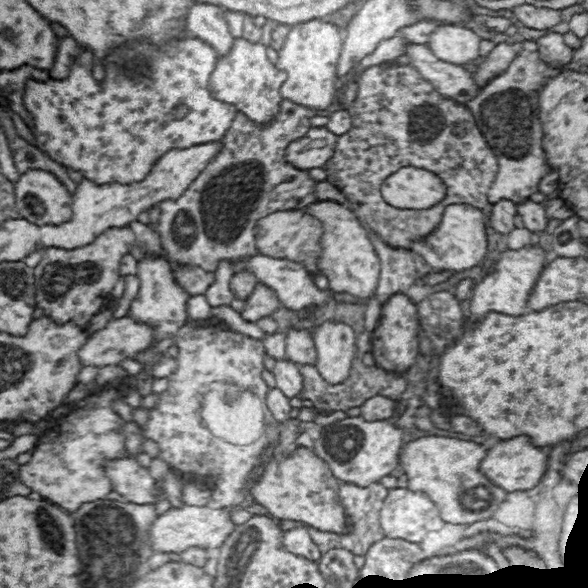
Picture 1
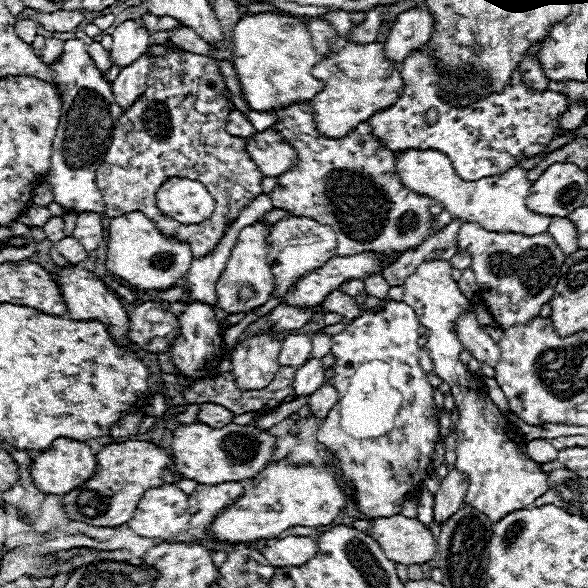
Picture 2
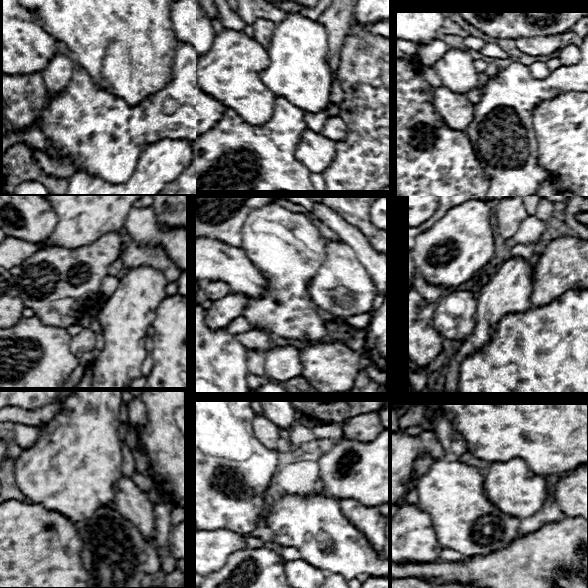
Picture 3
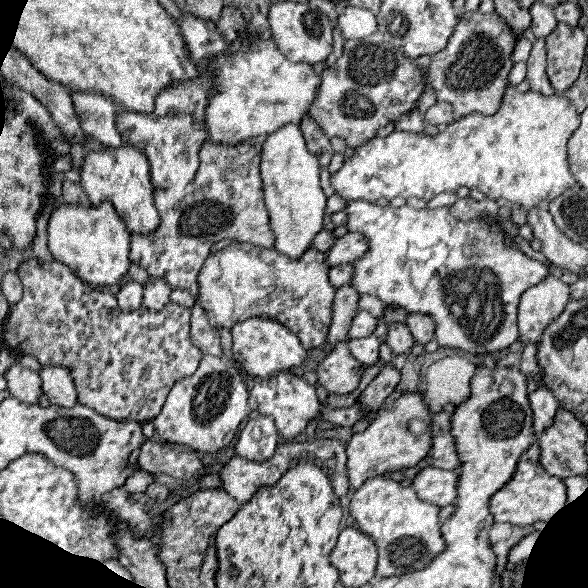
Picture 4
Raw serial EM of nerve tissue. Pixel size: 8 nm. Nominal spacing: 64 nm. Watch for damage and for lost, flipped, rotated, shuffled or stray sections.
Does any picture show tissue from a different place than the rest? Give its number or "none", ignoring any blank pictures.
none

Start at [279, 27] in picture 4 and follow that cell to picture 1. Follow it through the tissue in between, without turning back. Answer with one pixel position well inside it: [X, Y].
[40, 199]

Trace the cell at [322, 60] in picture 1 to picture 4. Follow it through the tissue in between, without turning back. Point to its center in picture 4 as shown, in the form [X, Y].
[97, 246]

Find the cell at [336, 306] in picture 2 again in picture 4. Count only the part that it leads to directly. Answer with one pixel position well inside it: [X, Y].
[346, 251]

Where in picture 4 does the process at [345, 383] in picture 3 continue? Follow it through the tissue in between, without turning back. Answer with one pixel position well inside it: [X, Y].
[339, 373]

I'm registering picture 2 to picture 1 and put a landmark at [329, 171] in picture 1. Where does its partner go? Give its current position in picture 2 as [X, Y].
[261, 180]

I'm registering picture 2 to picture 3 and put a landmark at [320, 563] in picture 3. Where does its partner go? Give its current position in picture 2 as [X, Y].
[266, 538]

